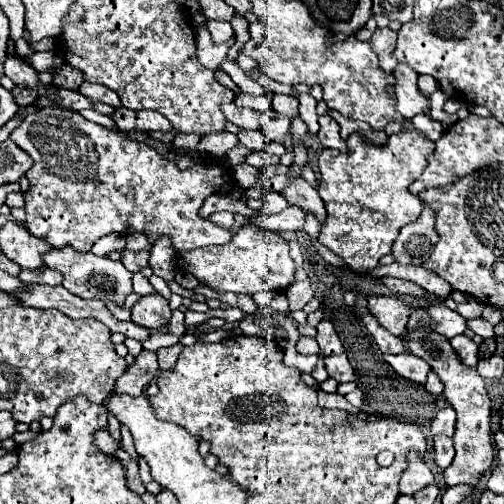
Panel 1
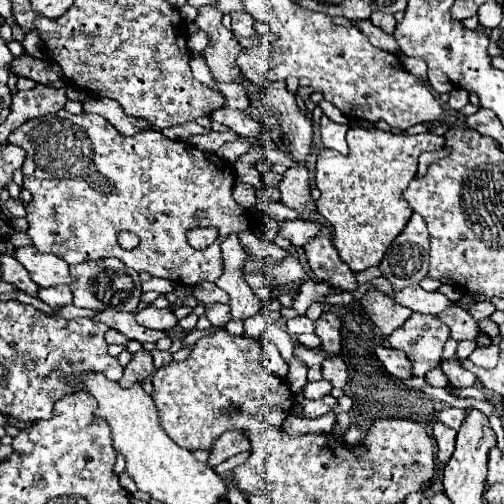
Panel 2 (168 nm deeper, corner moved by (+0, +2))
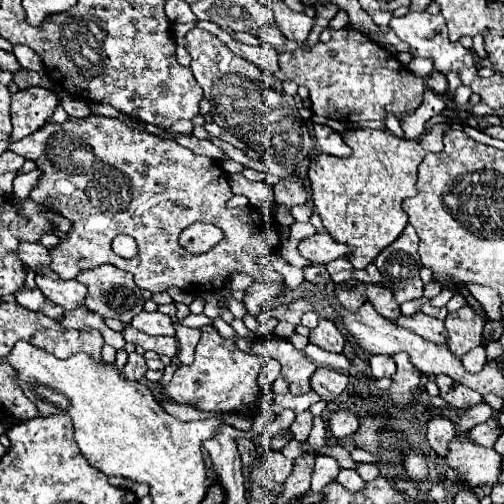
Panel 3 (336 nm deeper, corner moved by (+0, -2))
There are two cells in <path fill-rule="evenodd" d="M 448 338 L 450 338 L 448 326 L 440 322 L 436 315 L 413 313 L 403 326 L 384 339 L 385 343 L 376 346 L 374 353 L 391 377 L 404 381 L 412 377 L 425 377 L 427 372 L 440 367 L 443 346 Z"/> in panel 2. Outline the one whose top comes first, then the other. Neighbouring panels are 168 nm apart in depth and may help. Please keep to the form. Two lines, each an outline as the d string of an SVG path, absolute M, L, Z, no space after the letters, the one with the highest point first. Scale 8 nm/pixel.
M413 313L384 342L388 347L405 353L411 362L412 377L425 377L427 372L440 367L443 346L448 338L448 326L436 315Z
M379 343L374 353L391 377L404 381L412 378L411 362L406 358L403 351L394 350L385 343Z

